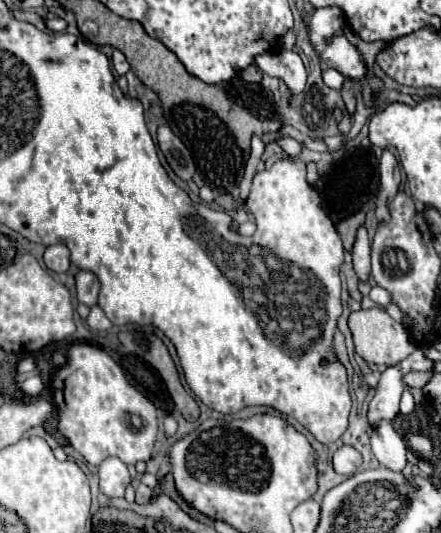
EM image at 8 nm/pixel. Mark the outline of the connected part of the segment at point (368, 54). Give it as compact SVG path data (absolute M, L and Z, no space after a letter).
M348 27L345 28L346 36L360 51L362 51L362 55L364 55L364 61L366 61L366 65L372 69L372 65L374 65L374 59L376 59L376 55L378 55L378 51L382 51L386 46L386 42L384 41L376 41L376 42L366 42L362 40L358 34L352 33L352 30Z

